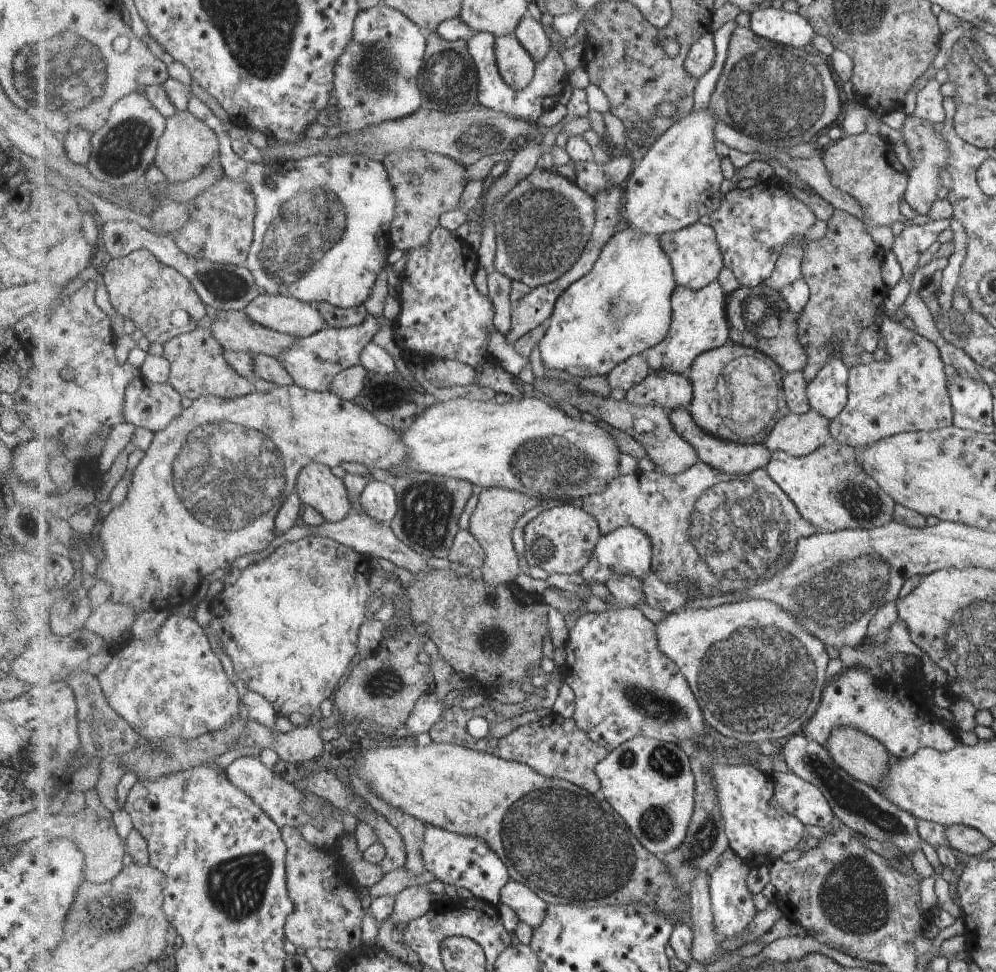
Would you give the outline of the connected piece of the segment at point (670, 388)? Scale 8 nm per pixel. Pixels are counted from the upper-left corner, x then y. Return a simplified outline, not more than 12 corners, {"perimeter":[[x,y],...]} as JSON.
{"perimeter":[[653,371],[625,398],[639,406],[688,407],[689,375]]}

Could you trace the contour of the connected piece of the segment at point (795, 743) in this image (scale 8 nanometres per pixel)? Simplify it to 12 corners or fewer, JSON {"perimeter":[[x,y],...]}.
{"perimeter":[[793,735],[789,770],[821,789],[841,823],[920,848],[916,818],[839,766],[828,747]]}

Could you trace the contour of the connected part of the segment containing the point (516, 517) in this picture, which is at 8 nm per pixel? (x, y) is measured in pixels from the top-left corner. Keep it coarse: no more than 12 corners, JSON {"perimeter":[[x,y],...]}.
{"perimeter":[[481,490],[470,531],[481,543],[484,583],[514,584],[513,530],[541,499]]}

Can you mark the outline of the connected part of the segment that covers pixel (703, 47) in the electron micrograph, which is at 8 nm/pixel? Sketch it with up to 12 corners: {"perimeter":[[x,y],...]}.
{"perimeter":[[714,33],[692,44],[685,61],[687,72],[698,78],[716,61]]}

